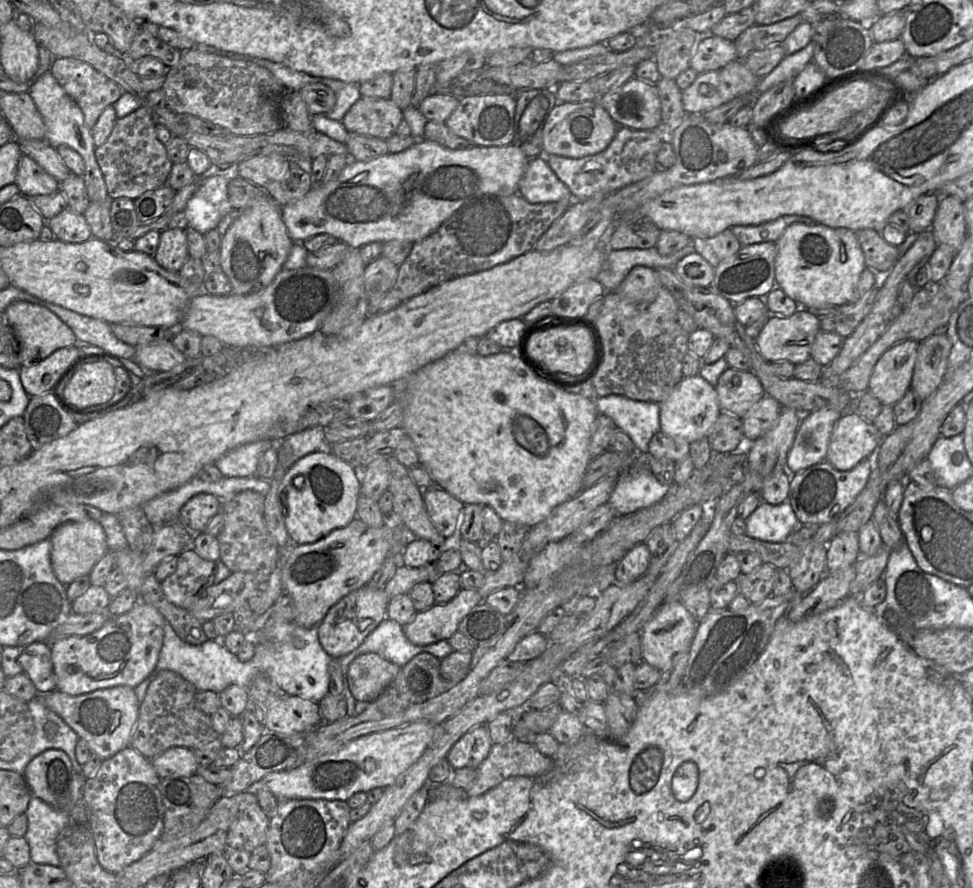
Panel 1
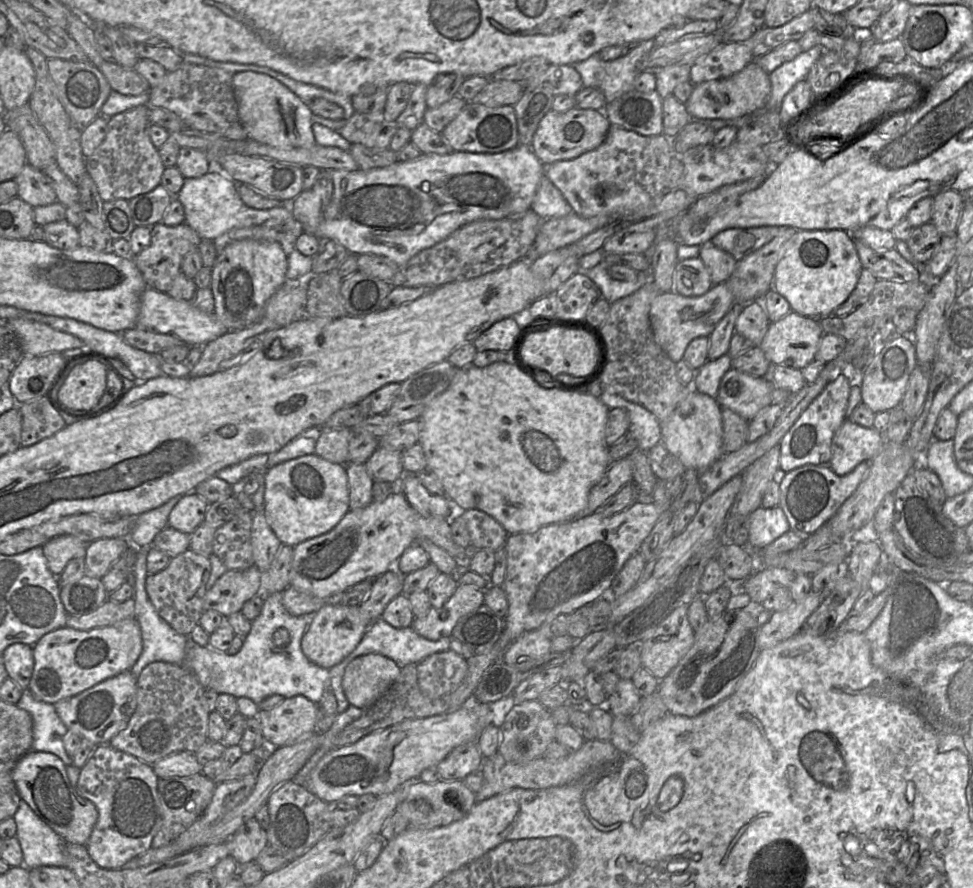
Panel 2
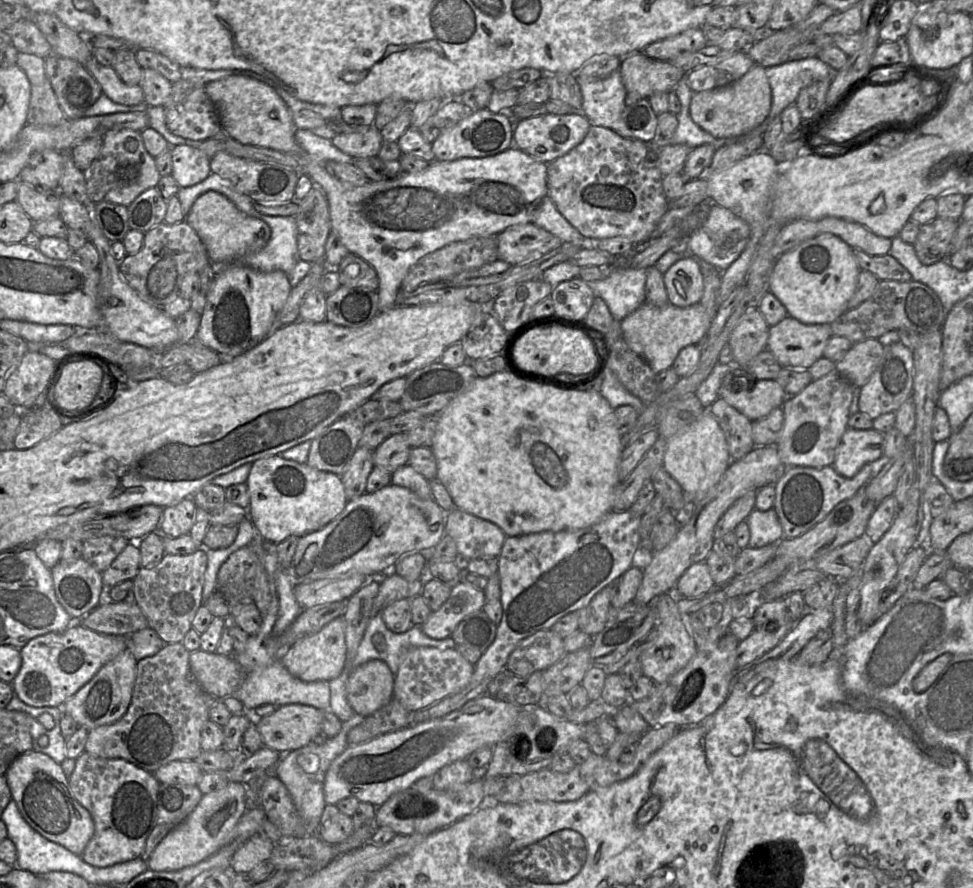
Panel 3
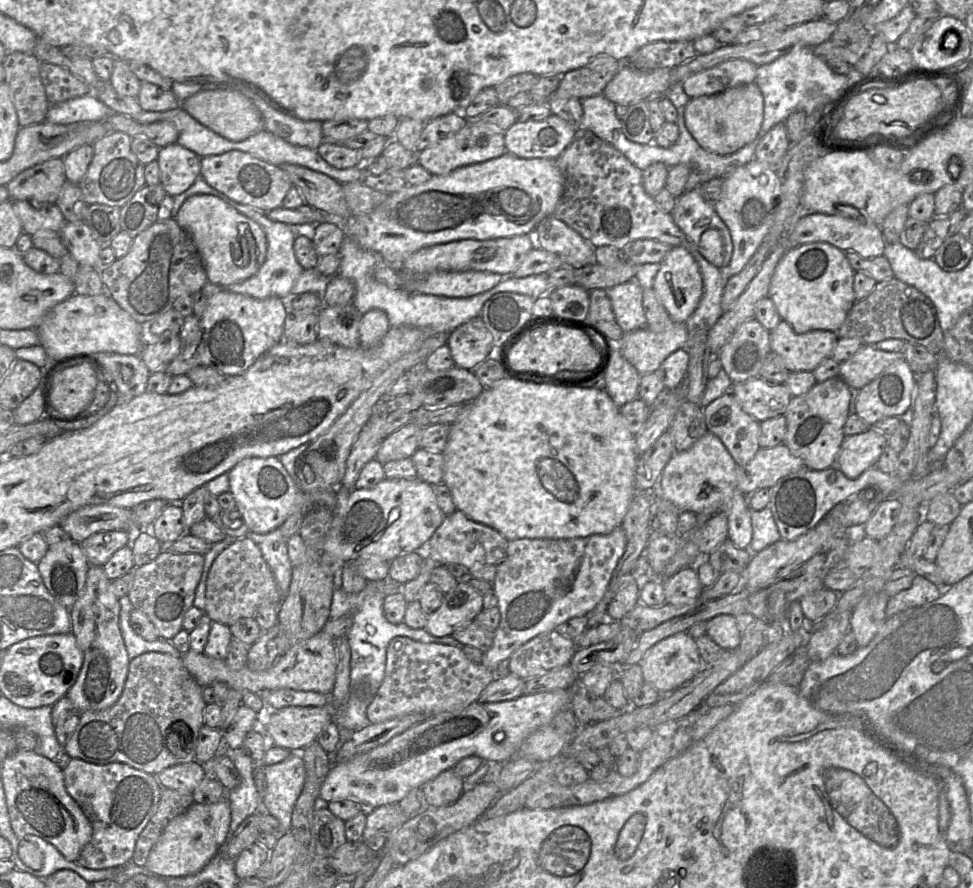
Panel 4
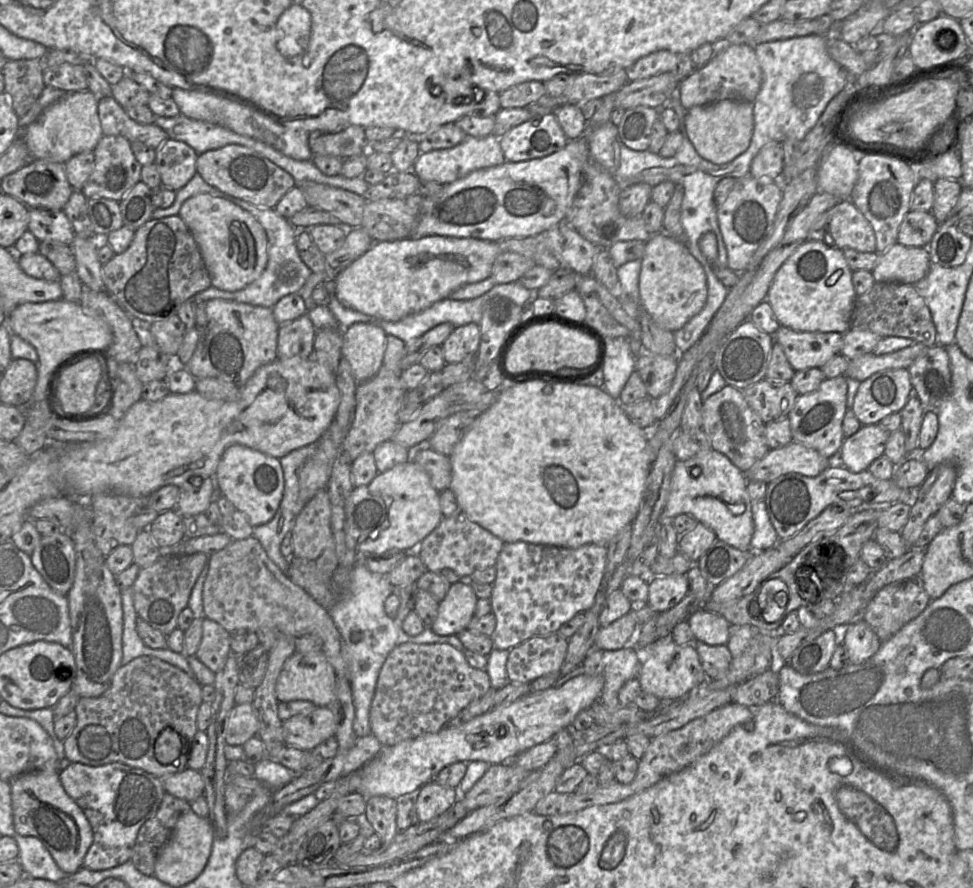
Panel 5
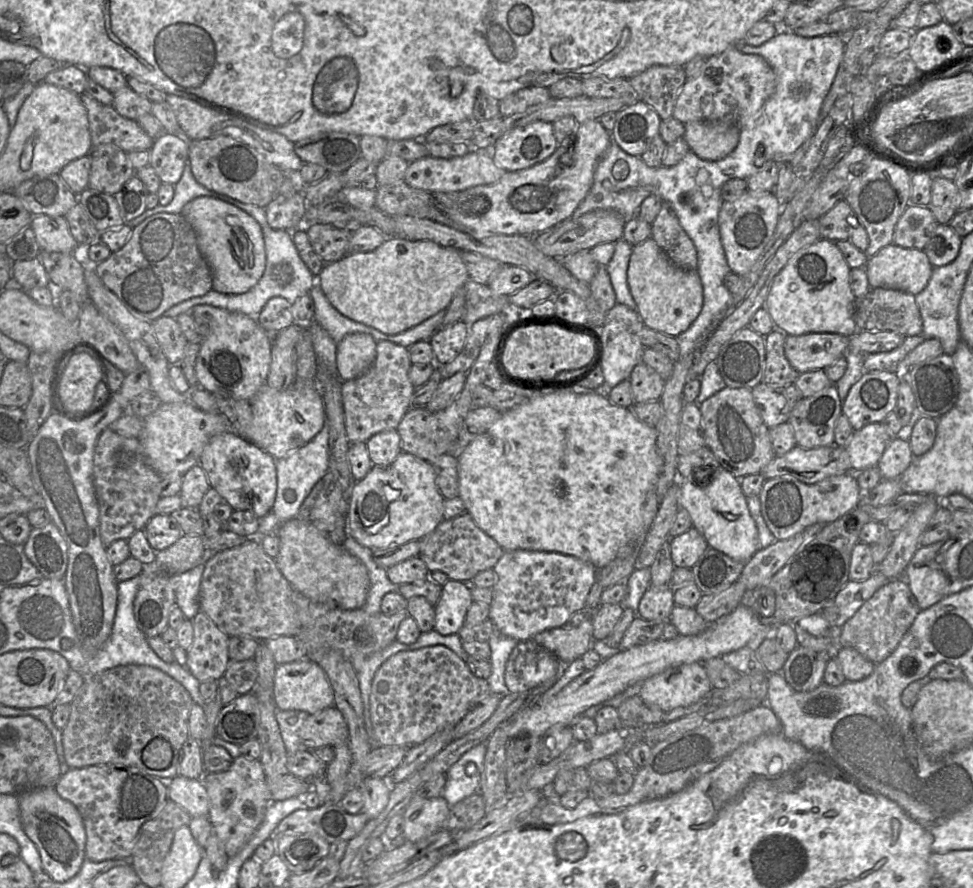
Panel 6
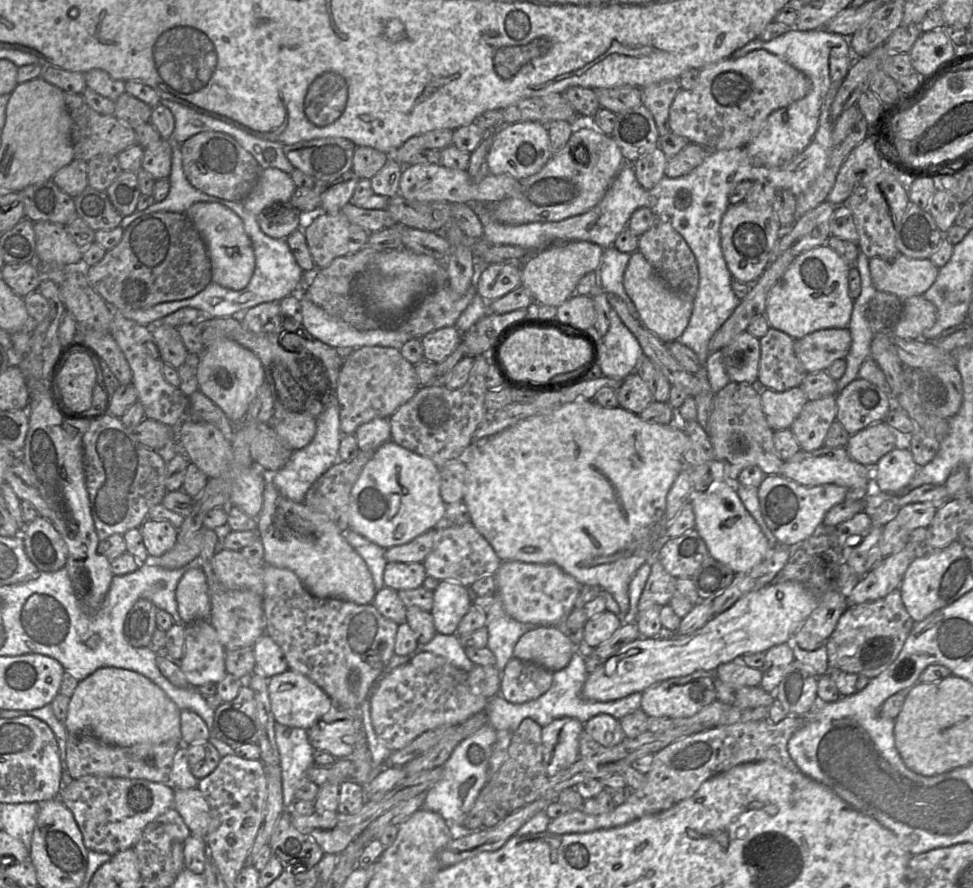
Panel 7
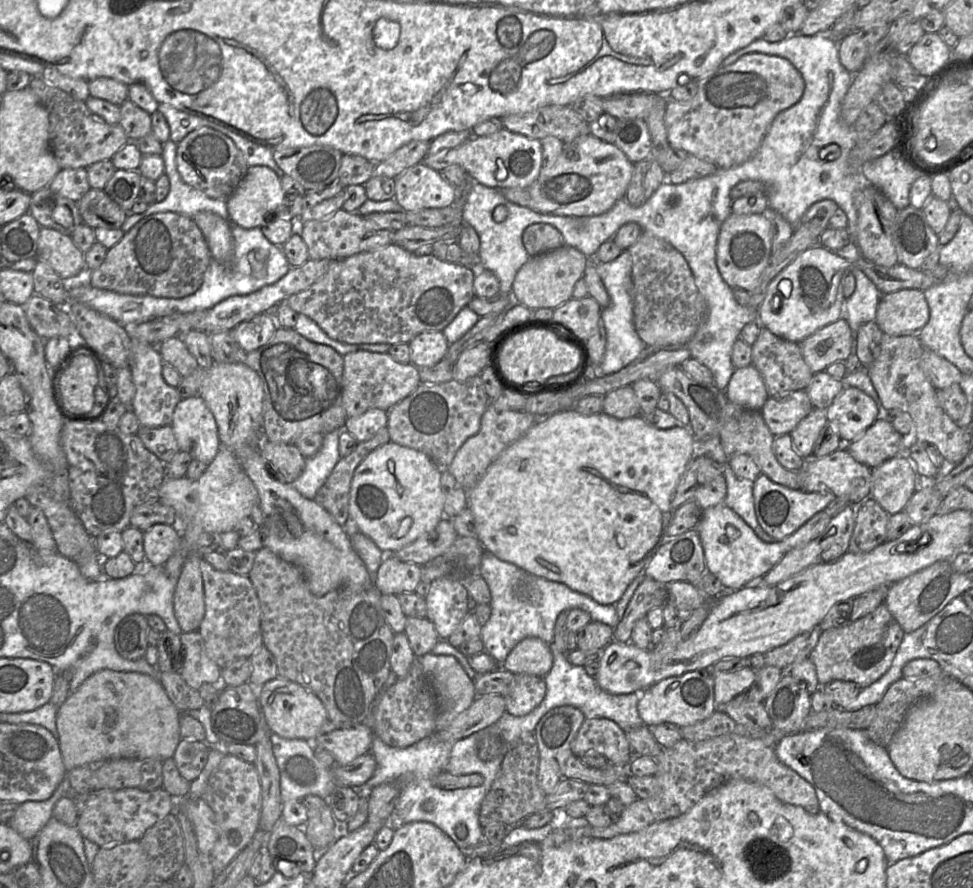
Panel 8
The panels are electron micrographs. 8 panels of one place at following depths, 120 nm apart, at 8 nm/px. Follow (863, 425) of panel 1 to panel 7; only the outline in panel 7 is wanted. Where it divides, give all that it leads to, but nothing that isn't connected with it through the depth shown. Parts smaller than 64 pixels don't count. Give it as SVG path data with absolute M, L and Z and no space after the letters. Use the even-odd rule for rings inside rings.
M885 422L872 423L849 437L846 450L854 461L872 468L896 447L904 448L901 446L904 436L898 435Z

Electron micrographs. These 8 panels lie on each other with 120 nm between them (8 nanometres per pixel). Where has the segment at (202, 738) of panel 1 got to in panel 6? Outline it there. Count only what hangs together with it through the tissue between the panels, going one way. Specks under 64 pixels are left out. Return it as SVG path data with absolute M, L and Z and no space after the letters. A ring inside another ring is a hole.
M124 665L124 666L117 666L115 668L111 668L105 670L93 677L83 677L84 683L82 687L79 689L78 693L76 694L74 700L69 704L70 705L70 717L68 720L67 725L62 730L62 746L64 750L64 757L65 763L68 765L69 768L84 768L88 766L94 765L113 765L118 768L136 768L140 771L156 777L162 781L168 781L178 775L178 767L180 762L180 751L189 738L189 728L188 728L188 721L189 721L189 714L190 710L194 704L190 694L188 691L175 679L164 673L163 671L146 665ZM156 737L162 737L167 740L172 747L173 750L173 758L171 761L170 766L165 770L154 770L146 767L142 762L142 751L143 749Z

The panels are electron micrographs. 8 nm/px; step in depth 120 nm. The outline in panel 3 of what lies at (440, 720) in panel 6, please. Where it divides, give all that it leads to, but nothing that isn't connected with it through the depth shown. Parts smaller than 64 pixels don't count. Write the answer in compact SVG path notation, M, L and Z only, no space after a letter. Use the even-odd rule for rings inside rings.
M409 648L394 679L393 698L408 711L430 707L440 700L462 690L470 681L474 665L469 663L455 648Z

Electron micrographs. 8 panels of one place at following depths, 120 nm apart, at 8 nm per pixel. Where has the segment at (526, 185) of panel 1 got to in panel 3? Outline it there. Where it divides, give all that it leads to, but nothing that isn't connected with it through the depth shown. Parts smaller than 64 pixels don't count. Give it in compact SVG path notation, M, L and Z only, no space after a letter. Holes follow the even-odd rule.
M548 195L543 198L533 223L558 237L563 243L568 242L580 248L592 248L593 241L584 238L562 216Z

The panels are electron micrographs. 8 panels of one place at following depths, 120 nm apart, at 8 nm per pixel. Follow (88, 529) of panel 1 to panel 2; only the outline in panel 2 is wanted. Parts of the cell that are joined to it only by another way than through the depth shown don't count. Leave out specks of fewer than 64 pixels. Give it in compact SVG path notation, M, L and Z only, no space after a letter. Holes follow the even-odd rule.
M61 535L47 541L42 548L49 570L59 576L71 559L85 558L88 544L71 535Z

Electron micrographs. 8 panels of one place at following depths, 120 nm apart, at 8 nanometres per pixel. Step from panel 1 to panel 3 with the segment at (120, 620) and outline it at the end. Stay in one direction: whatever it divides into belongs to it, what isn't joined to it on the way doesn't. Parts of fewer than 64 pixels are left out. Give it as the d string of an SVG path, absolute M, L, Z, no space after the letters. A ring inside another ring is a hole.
M78 623L60 632L52 632L31 639L20 649L21 667L11 685L16 695L25 704L33 707L61 707L99 671L127 648L127 637L101 634Z

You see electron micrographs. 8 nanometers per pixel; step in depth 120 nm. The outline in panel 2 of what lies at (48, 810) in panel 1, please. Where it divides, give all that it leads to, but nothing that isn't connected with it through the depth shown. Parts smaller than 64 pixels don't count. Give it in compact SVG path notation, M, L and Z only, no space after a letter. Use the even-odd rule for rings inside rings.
M21 800L13 819L17 826L15 837L23 853L23 866L28 869L65 866L65 842L26 802Z

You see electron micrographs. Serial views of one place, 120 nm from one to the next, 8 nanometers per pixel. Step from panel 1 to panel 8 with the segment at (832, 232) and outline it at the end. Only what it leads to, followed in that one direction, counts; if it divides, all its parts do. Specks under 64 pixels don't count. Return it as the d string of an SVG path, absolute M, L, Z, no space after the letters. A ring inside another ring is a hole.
M821 244L802 252L784 268L768 285L765 298L758 308L758 322L774 335L794 343L800 343L820 328L844 317L842 277L851 263ZM775 296L782 299L779 311L773 311Z

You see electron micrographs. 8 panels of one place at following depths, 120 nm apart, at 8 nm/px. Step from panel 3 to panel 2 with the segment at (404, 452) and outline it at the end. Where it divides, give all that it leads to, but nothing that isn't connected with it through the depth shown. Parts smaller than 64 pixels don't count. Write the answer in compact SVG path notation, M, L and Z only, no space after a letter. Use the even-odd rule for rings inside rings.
M378 447L365 462L373 482L394 483L404 476L401 452Z

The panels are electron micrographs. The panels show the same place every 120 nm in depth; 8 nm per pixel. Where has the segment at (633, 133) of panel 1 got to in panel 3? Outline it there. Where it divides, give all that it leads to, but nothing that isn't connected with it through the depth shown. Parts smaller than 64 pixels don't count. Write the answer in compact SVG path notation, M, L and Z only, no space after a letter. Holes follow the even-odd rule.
M591 126L583 141L565 155L547 164L547 195L550 197L562 216L586 239L597 242L601 239L621 236L629 239L634 245L646 242L651 238L660 219L670 209L670 202L664 195L663 175L658 167L657 150L641 140L624 138L614 131L601 126Z

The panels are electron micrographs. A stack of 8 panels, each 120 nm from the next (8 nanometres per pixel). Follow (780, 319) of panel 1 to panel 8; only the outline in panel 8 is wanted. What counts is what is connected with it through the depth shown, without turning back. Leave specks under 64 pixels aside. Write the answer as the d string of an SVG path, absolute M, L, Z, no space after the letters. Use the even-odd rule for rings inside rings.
M842 317L799 343L803 359L813 374L834 362L845 362L852 352L852 331Z

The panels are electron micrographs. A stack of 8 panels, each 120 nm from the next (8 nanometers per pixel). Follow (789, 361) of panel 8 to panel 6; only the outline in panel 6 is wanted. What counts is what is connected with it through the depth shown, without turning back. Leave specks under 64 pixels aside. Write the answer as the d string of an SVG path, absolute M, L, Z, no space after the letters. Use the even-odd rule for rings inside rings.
M778 329L765 336L765 369L762 382L773 386L793 384L799 373L785 356L786 334Z

